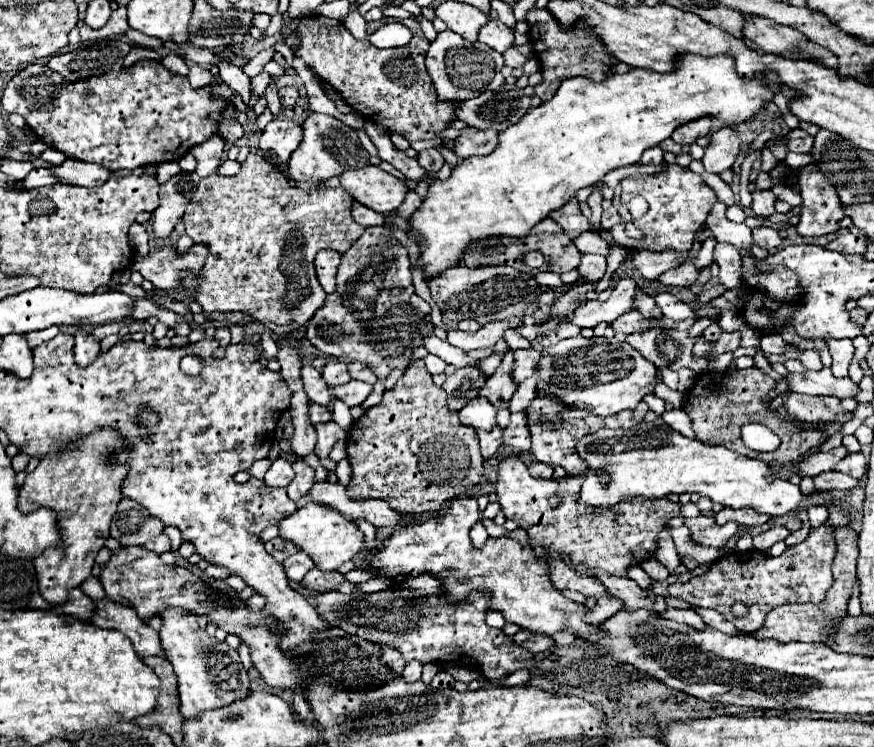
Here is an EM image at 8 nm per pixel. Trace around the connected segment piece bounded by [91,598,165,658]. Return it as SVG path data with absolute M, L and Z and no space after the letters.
M107 598L99 600L95 602L95 616L91 618L91 622L101 628L111 628L127 636L133 642L133 648L141 658L161 656L165 652L159 640L159 632L153 630L149 624L145 624L137 616L137 612L129 606L113 604Z

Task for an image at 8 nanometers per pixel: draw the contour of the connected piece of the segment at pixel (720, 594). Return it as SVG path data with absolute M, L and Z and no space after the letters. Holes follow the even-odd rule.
M821 524L817 530L813 530L807 536L805 542L797 546L789 546L777 558L757 550L725 554L723 558L711 564L707 574L691 578L687 584L673 582L669 586L669 594L675 598L683 598L685 602L699 608L713 608L721 612L727 620L733 620L741 632L753 632L763 624L765 614L779 604L821 602L833 582L831 576L833 556L835 556L835 542L833 542L831 528L827 524ZM735 600L741 600L743 604L749 606L745 618L735 618L731 614L731 606Z

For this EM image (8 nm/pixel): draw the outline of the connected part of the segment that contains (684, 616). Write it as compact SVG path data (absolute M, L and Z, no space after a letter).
M667 608L661 616L663 616L663 618L669 618L669 620L675 620L675 622L689 624L689 626L693 626L693 628L697 628L697 630L705 630L705 628L709 628L709 626L705 626L705 624L703 624L701 616L699 616L697 612L693 612L693 610L677 610L677 608Z

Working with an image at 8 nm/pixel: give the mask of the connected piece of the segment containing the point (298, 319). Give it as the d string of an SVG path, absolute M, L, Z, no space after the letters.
M249 154L235 176L217 174L199 180L197 192L183 214L183 224L187 236L191 236L193 242L205 244L209 254L197 276L193 272L181 274L181 286L193 292L205 312L245 312L263 324L271 324L277 336L287 336L307 324L313 312L325 302L327 294L313 268L315 254L321 248L333 248L343 254L365 230L351 218L351 204L353 198L343 188L311 188L307 192L291 188L283 172L275 172L261 156Z

